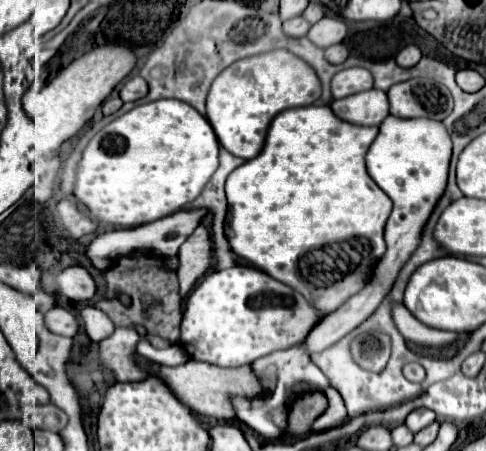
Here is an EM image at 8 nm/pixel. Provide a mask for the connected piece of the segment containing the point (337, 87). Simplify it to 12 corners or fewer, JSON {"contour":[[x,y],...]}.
{"contour":[[350,67],[332,77],[332,97],[372,89],[368,69]]}

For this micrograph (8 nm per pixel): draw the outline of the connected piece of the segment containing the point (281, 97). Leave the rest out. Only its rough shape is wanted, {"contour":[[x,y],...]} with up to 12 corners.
{"contour":[[286,49],[214,79],[206,117],[220,145],[260,153],[280,111],[312,105],[320,81]]}

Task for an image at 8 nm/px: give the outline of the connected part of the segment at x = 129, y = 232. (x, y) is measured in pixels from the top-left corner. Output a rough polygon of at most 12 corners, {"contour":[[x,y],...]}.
{"contour":[[204,209],[92,239],[86,257],[116,259],[134,249],[174,257]]}

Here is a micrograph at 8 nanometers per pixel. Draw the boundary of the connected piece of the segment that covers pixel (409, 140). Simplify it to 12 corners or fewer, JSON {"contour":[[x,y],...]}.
{"contour":[[388,115],[366,153],[394,203],[372,281],[308,333],[310,355],[376,311],[446,189],[438,121]]}

